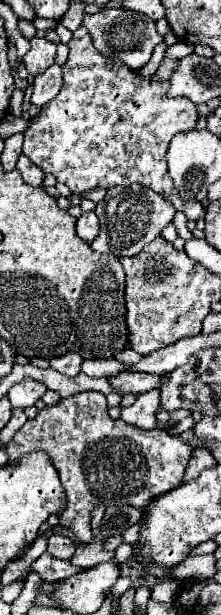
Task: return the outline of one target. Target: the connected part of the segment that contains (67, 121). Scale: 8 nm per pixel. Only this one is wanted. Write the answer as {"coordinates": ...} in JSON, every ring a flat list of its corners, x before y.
{"coordinates":[[86,35,82,39,68,41,70,55,68,63,62,67,64,85,60,93,42,107,40,117,32,119,32,125,24,131,24,155,32,159,44,173,52,173,58,183,64,183,72,189,72,193,80,195,94,187,128,187,132,183,140,183,164,199,168,199,176,211,182,211,188,219,198,221,204,217,204,207,196,201,182,201,178,191,174,189,168,167,166,167,166,151,170,139,180,131,190,131,196,127,198,111,196,105,186,97,168,97,168,81,156,81,156,75,150,81,142,81,138,71,122,65,122,61,114,61,98,53,92,43,92,37]]}

